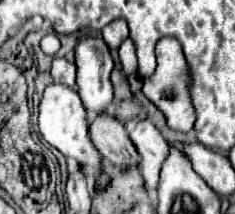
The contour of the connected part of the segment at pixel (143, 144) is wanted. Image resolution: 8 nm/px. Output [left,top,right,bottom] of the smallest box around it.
[130,120,168,190]

